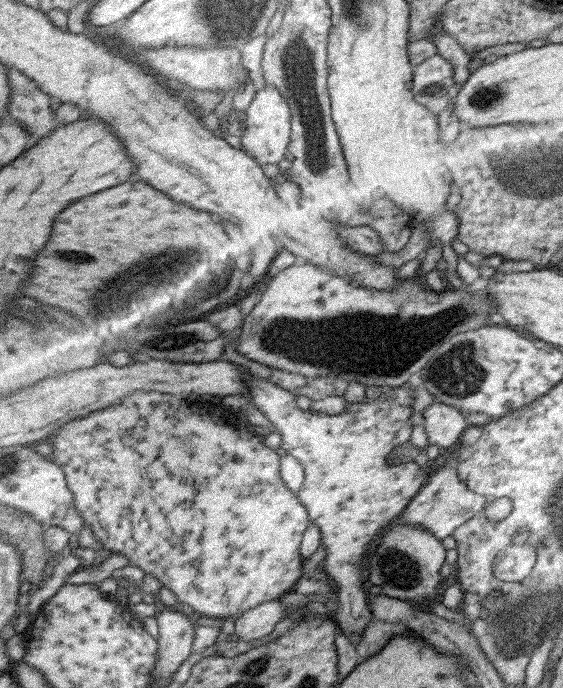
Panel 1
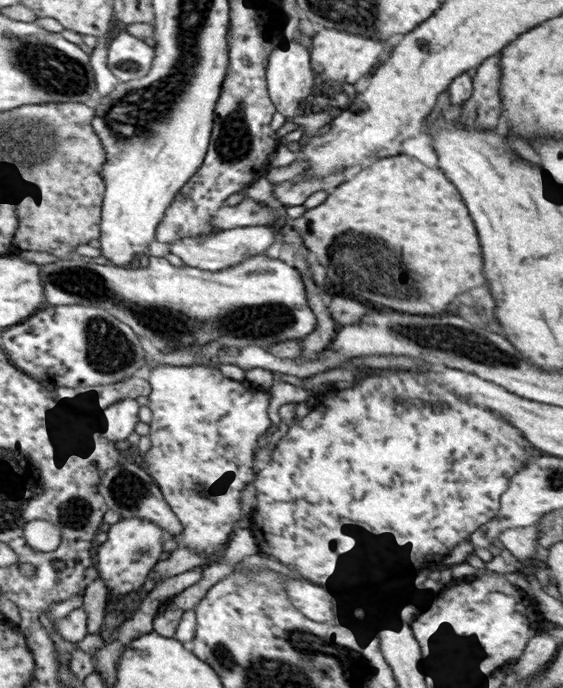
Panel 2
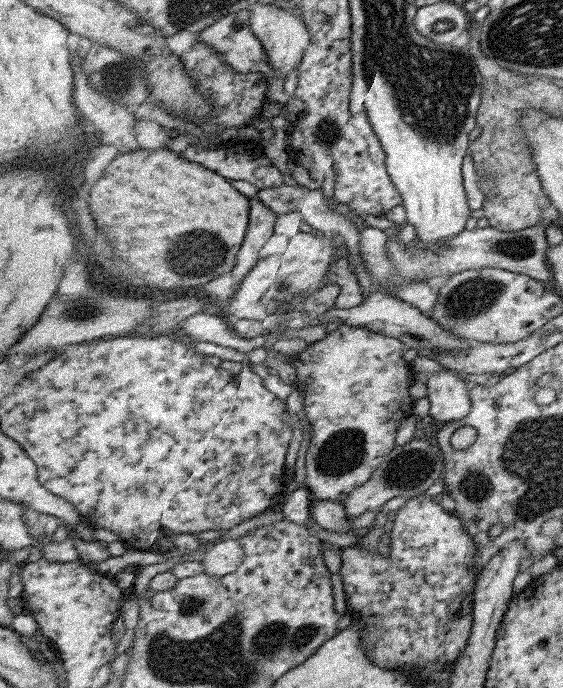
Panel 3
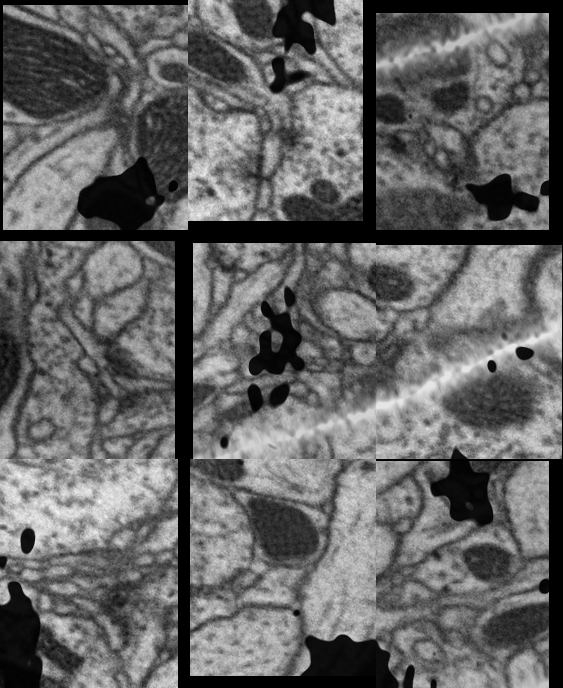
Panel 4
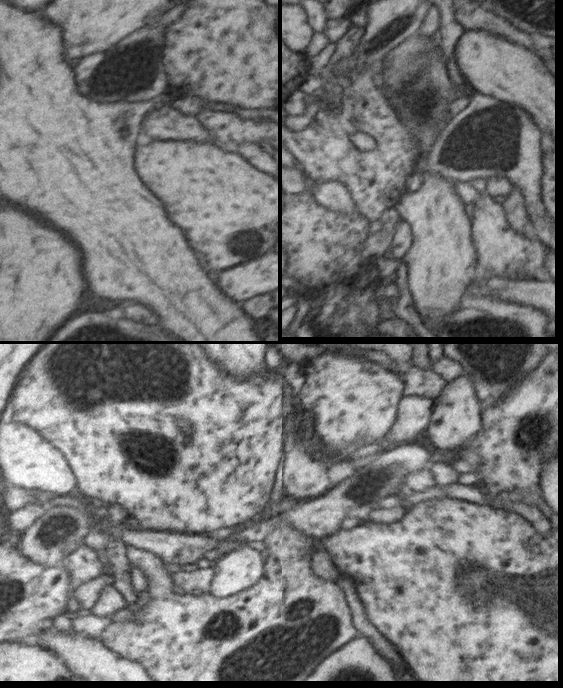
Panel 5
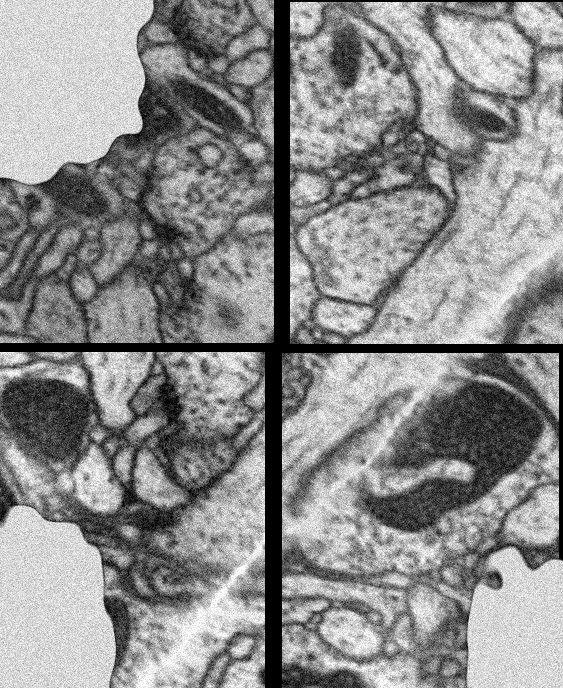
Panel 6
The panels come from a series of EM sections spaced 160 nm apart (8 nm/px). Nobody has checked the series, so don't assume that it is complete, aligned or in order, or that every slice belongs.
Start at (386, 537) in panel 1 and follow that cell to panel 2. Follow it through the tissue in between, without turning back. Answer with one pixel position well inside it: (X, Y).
(131, 549)

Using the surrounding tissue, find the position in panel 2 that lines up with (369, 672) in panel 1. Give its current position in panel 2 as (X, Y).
(171, 641)

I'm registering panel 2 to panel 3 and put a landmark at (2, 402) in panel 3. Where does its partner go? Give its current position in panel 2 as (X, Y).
(535, 436)

